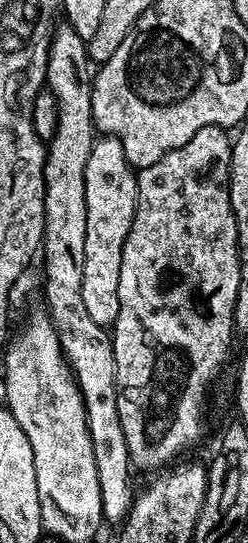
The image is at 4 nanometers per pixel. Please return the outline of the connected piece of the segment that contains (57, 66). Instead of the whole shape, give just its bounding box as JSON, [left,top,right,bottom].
[40,25,135,525]

